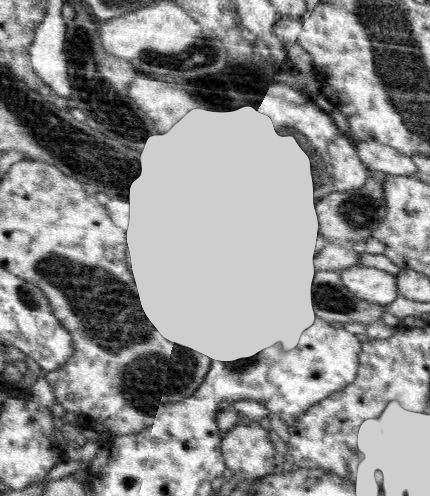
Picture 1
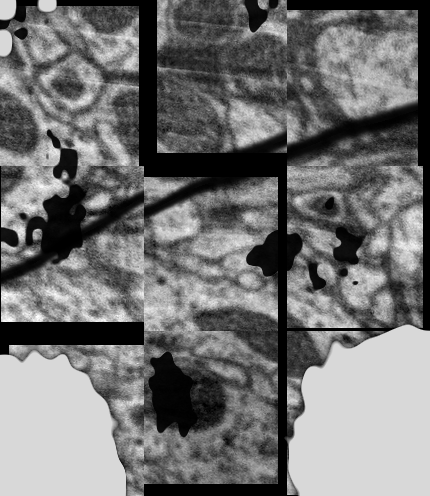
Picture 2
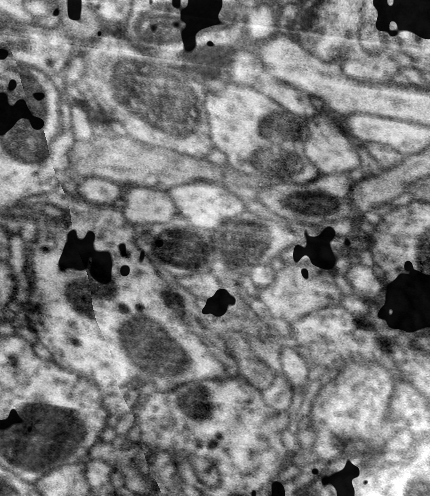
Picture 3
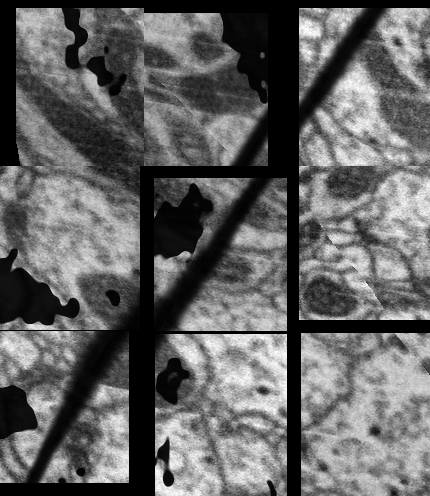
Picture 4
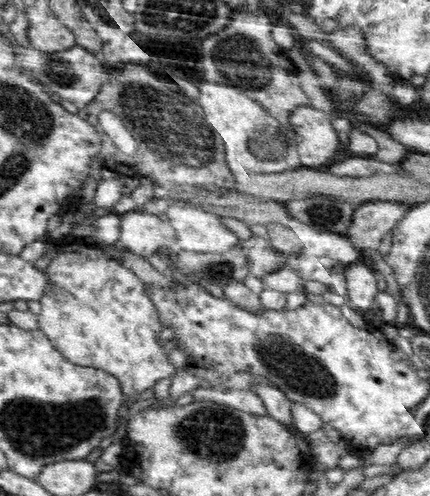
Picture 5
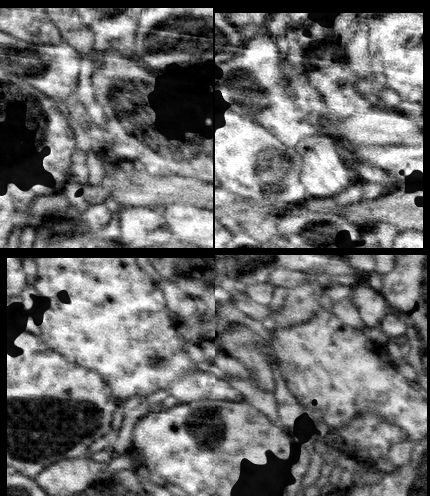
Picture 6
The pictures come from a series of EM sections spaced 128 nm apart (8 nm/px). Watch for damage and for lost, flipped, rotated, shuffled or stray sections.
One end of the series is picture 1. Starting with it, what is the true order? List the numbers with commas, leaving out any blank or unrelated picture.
1, 4, 3, 6, 5, 2

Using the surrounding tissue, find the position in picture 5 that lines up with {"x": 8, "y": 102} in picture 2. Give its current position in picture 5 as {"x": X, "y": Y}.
{"x": 16, "y": 93}

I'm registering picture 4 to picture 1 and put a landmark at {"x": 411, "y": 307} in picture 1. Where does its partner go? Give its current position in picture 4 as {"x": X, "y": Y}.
{"x": 389, "y": 285}

